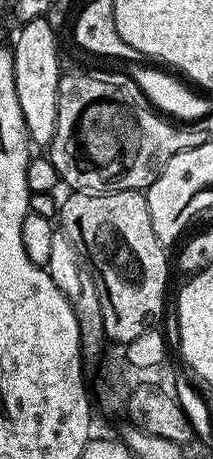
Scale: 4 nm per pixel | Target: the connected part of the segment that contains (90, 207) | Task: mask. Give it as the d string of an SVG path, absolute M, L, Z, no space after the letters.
M111 190L105 194L77 192L71 198L61 199L60 230L64 238L82 246L86 261L93 270L98 285L100 304L103 308L103 332L111 342L125 344L136 340L140 332L151 329L166 306L167 247L156 240L152 232L152 216L148 216L145 193L137 190Z

